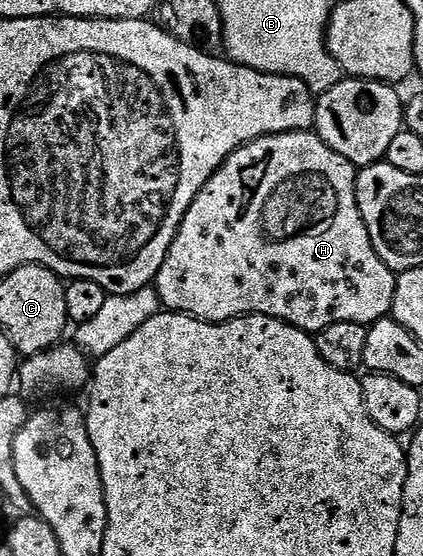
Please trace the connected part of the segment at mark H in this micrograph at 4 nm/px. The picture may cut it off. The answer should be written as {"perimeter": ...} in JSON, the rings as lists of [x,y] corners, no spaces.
{"perimeter":[[[316,132],[276,133],[270,137],[260,137],[241,149],[236,149],[229,158],[215,171],[212,179],[205,184],[203,191],[191,203],[187,215],[181,221],[179,231],[169,248],[167,259],[157,273],[155,288],[161,296],[161,304],[174,313],[188,313],[200,321],[218,323],[235,317],[260,315],[274,317],[289,325],[302,329],[305,333],[322,333],[331,323],[359,323],[366,327],[375,321],[388,318],[393,312],[393,300],[397,290],[398,274],[383,263],[371,243],[371,235],[363,223],[363,215],[357,206],[358,170],[343,155],[339,155],[327,143],[323,143]]]}

